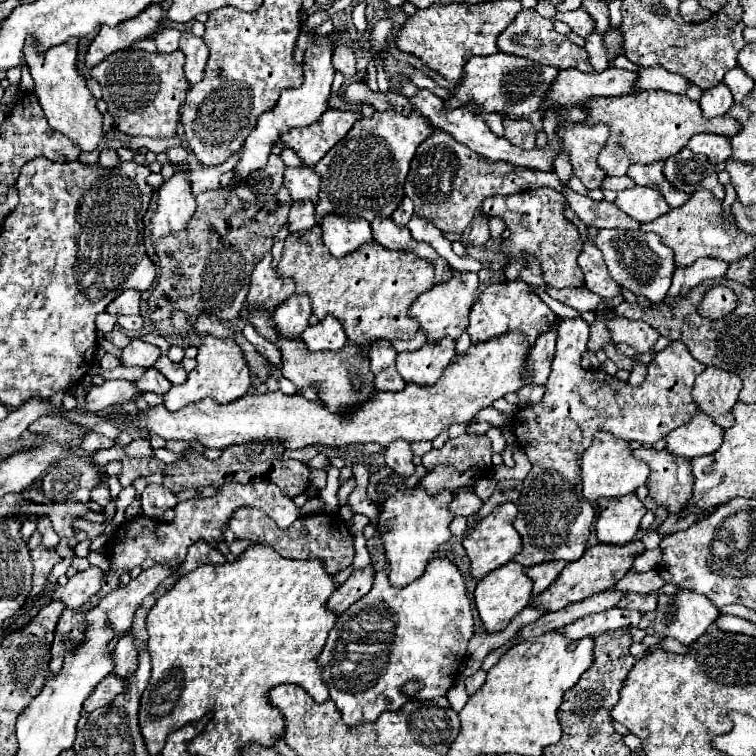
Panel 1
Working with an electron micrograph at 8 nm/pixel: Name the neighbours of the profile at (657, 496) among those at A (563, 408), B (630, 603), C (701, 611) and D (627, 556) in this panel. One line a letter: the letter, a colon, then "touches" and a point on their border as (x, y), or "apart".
A: touches (651, 444)
B: apart
C: apart
D: apart

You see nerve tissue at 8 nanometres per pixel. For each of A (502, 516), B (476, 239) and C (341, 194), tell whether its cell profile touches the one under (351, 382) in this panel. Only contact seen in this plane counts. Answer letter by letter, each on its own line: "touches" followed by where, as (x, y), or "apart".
A: apart
B: apart
C: apart

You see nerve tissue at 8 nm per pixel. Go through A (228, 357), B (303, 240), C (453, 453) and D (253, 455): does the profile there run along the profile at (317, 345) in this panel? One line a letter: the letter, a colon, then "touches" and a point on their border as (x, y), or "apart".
A: apart
B: touches (339, 322)
C: apart
D: apart

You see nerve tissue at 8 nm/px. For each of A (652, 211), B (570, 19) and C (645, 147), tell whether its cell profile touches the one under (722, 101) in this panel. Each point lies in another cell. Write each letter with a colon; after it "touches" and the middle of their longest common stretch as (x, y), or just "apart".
A: apart
B: apart
C: touches (707, 117)

